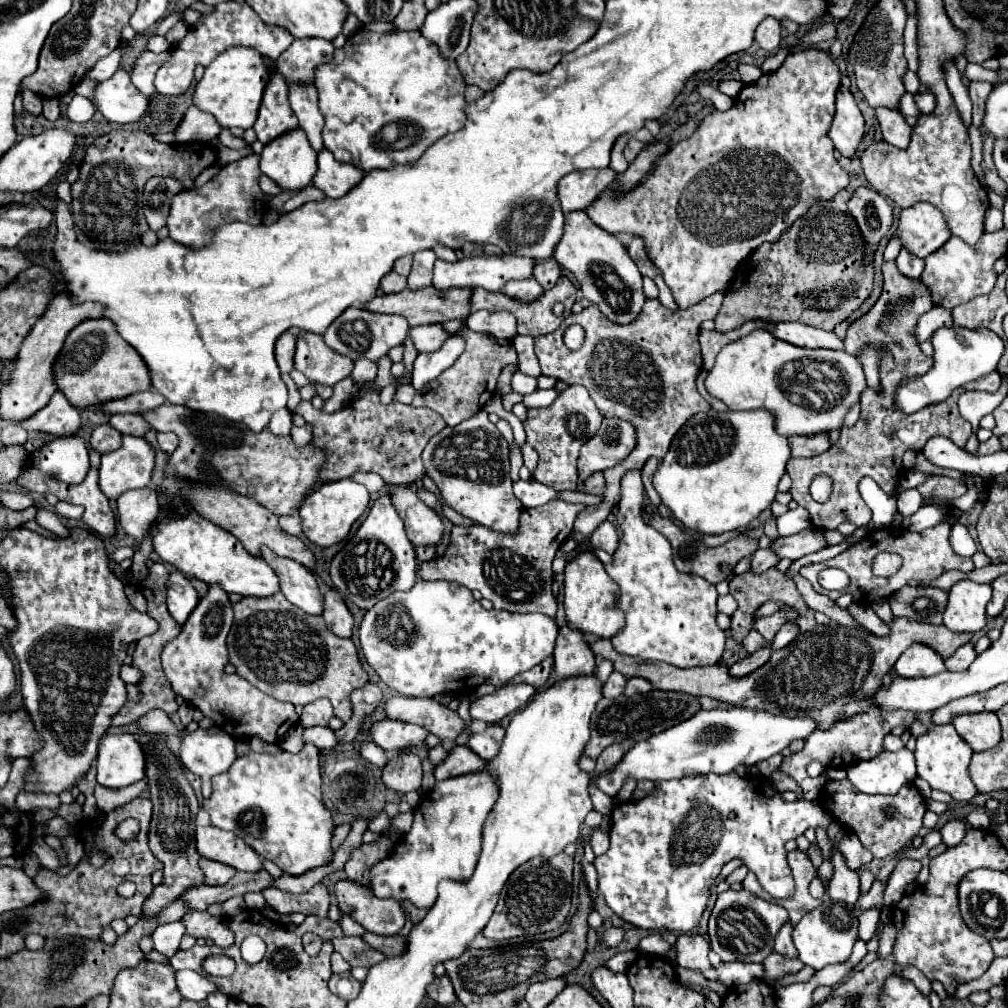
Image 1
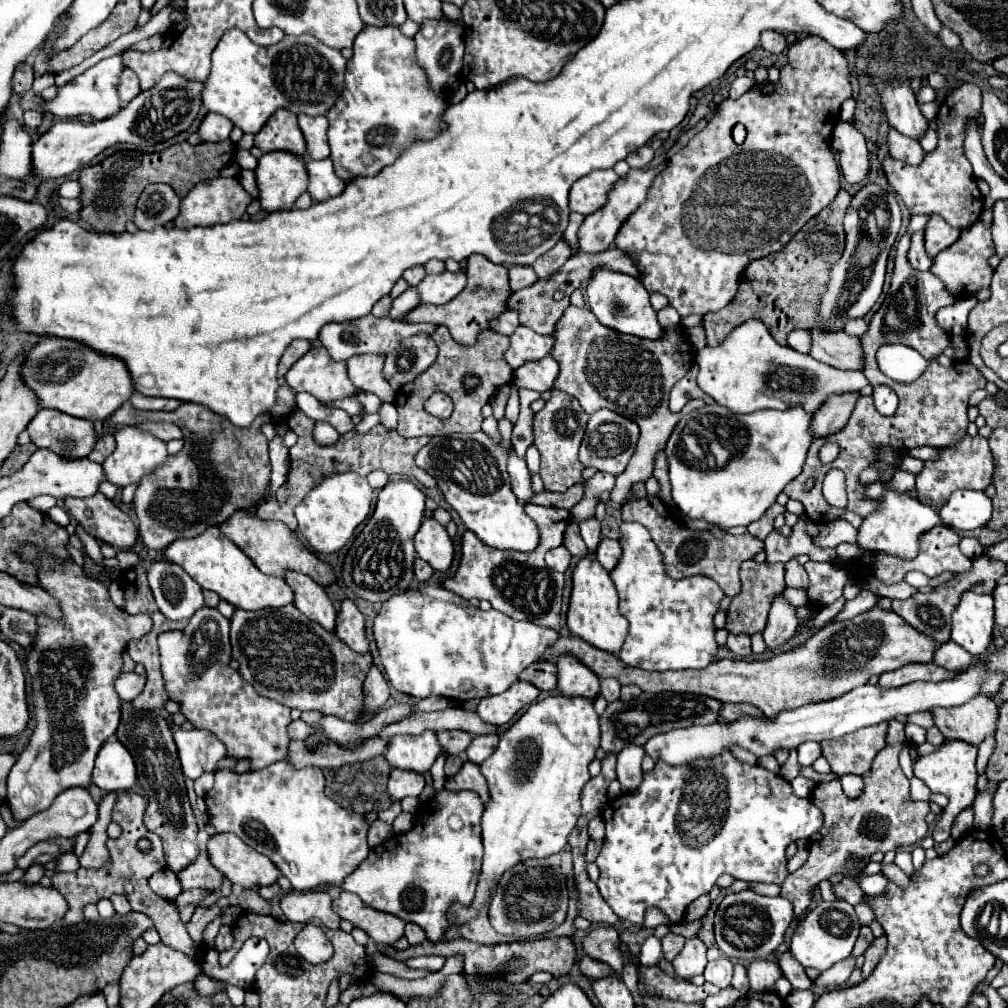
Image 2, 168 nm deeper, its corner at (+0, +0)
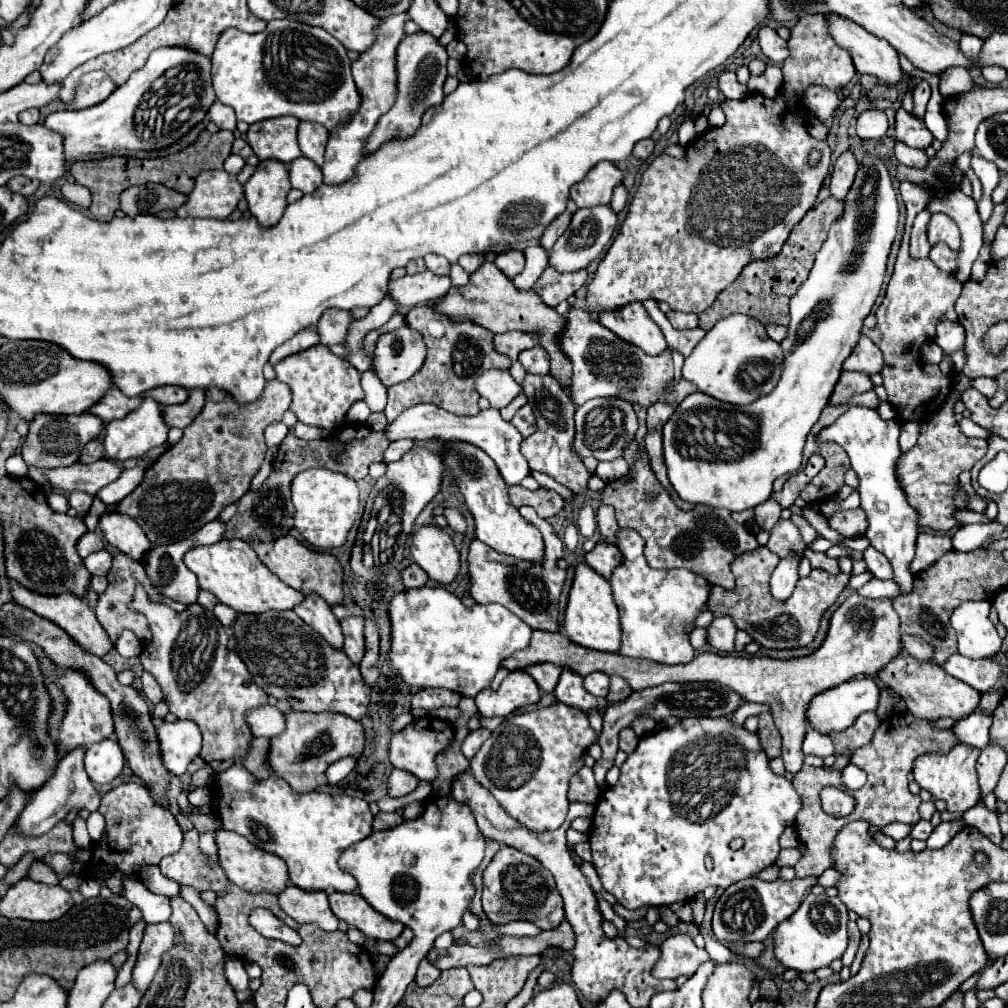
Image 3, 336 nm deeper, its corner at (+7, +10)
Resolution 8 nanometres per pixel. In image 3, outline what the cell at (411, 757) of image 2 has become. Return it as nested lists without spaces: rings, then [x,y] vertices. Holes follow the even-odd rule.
[[[421,718],[421,720],[415,720],[415,724],[409,724],[405,730],[393,734],[391,746],[389,746],[389,760],[395,768],[407,770],[423,782],[433,782],[437,778],[435,758],[437,754],[449,750],[453,742],[455,742],[455,730],[451,722],[443,722],[439,718],[431,718],[429,722],[427,718]]]

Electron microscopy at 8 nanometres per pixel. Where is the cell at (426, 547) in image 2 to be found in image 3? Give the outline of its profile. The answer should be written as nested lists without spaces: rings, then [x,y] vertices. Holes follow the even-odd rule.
[[[423,526],[413,536],[411,556],[433,582],[451,584],[459,574],[459,552],[449,534],[437,526]]]

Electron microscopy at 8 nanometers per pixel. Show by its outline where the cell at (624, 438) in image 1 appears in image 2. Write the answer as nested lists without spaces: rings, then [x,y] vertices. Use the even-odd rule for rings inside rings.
[[[598,410],[596,414],[590,416],[588,420],[588,428],[580,446],[580,462],[584,466],[592,466],[600,472],[608,472],[608,474],[620,474],[624,472],[624,468],[628,466],[630,456],[636,450],[636,442],[638,442],[638,424],[634,424],[632,420],[612,412],[612,410]]]

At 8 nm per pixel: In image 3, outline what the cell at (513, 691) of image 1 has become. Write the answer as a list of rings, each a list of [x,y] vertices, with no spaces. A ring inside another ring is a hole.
[[[509,672],[501,682],[499,690],[485,688],[477,694],[475,704],[481,716],[509,716],[513,710],[527,704],[537,704],[541,700],[541,690],[537,682],[527,672]]]

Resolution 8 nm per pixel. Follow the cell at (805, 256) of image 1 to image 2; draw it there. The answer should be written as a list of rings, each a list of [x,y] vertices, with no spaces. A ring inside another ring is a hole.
[[[840,190],[834,202],[818,216],[810,218],[782,250],[772,252],[766,258],[758,258],[746,268],[734,300],[718,312],[704,314],[708,346],[722,344],[734,328],[752,318],[762,320],[770,330],[772,338],[782,346],[786,344],[786,336],[792,330],[810,330],[814,328],[814,324],[818,324],[820,298],[824,296],[830,282],[830,270],[834,262],[838,262],[846,246],[846,232],[842,220],[850,200],[852,196],[846,190]]]

